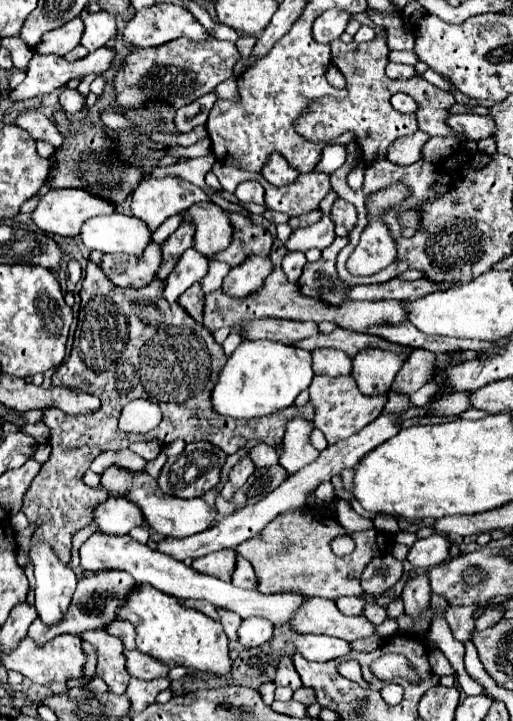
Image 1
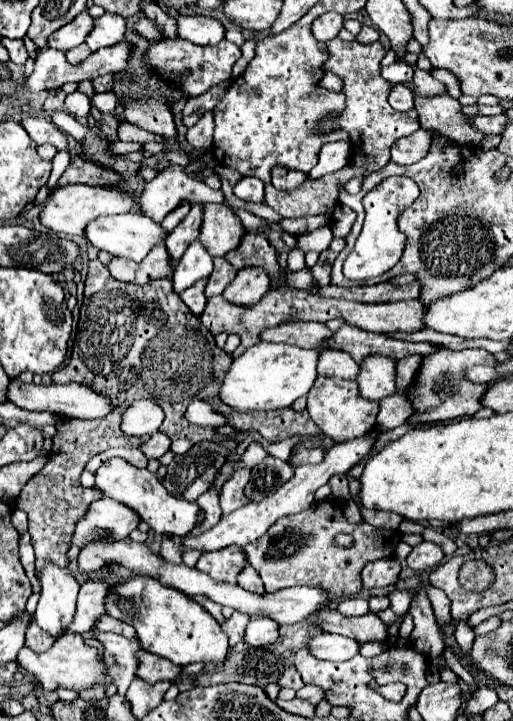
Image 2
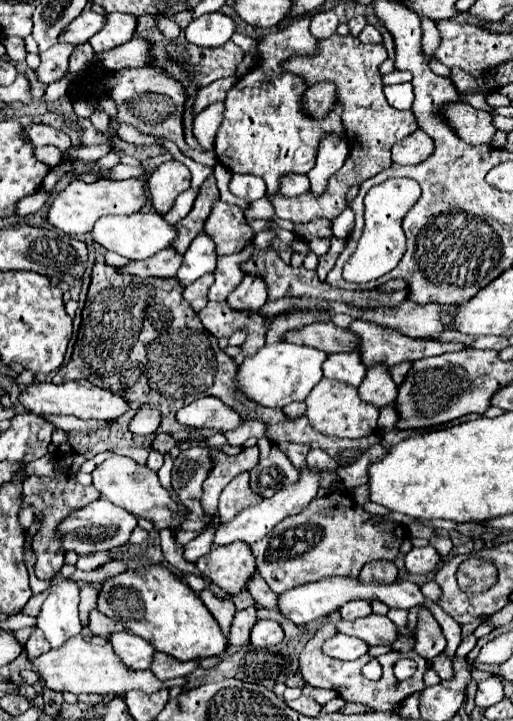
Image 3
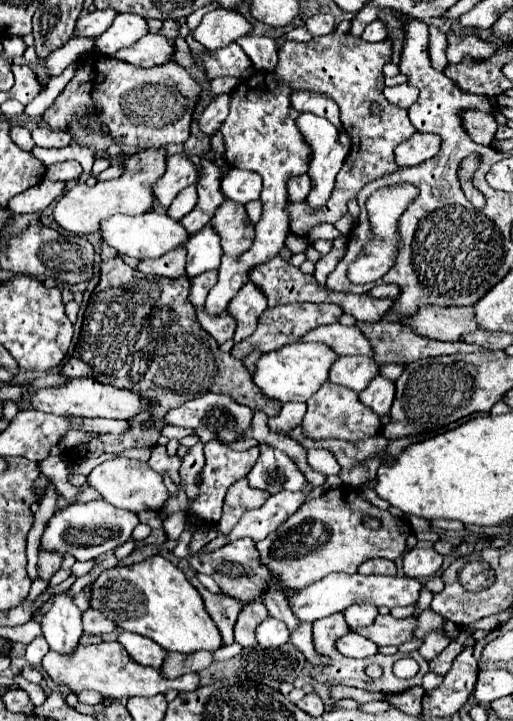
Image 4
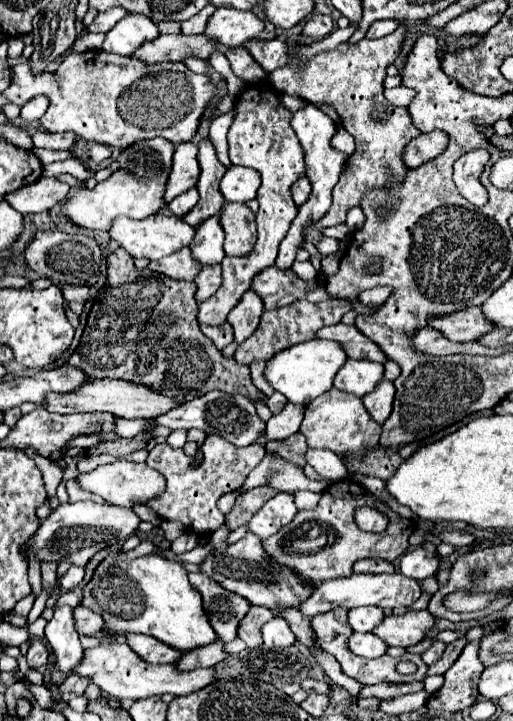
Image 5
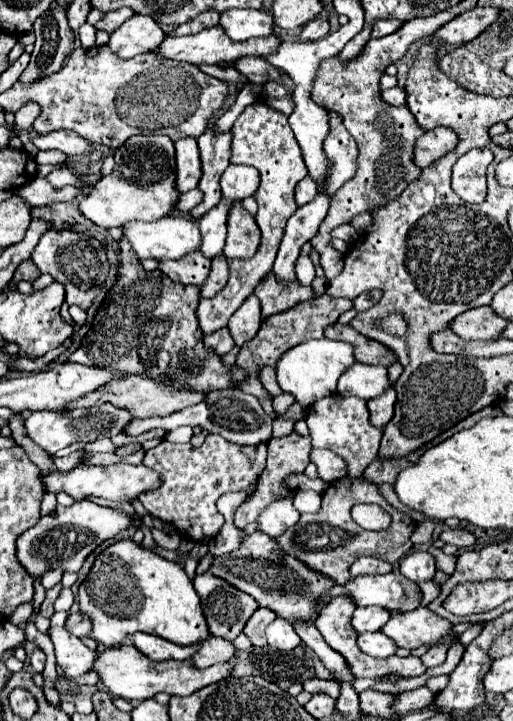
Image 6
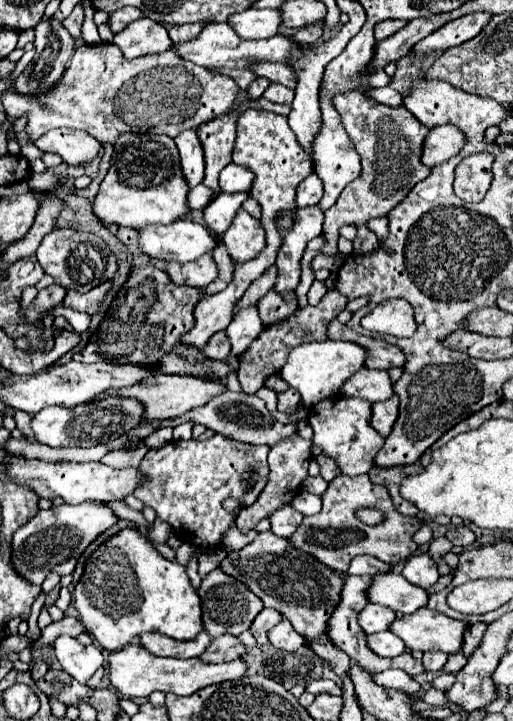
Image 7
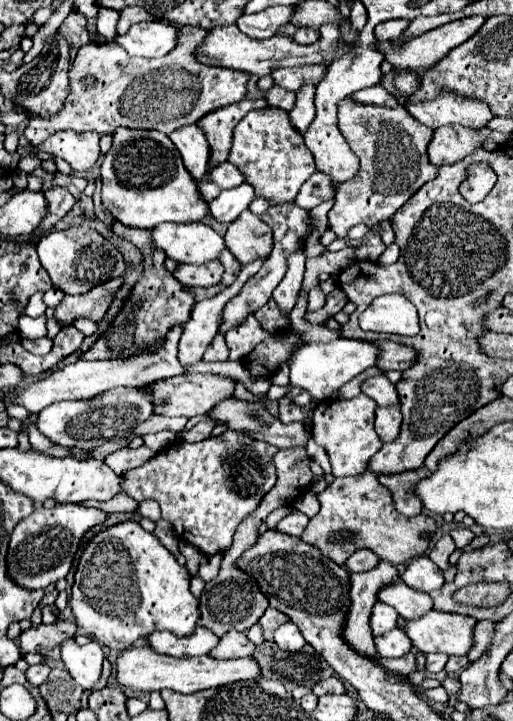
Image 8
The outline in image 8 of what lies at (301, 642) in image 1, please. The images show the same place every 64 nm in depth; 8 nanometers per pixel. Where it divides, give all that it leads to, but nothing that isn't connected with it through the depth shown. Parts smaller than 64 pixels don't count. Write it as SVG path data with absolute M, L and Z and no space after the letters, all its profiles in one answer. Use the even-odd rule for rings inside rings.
M394 628L382 636L376 636L374 644L376 644L378 654L384 658L400 658L412 650L412 640L404 636L402 628Z

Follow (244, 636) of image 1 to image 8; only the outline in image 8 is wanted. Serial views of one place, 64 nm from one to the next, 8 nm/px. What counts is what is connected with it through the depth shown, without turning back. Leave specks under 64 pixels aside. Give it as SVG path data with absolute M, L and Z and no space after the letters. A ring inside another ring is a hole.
M292 622L282 624L282 626L276 630L274 642L276 642L282 650L288 650L288 652L298 652L298 650L306 644L304 636L300 636L296 624L292 624Z

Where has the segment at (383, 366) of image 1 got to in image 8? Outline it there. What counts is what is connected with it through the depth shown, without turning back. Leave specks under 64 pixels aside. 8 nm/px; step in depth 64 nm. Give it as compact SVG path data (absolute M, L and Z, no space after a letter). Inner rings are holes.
M380 406L376 410L376 432L384 444L396 440L396 436L400 434L400 424L402 424L400 408L396 408L396 406L382 408Z

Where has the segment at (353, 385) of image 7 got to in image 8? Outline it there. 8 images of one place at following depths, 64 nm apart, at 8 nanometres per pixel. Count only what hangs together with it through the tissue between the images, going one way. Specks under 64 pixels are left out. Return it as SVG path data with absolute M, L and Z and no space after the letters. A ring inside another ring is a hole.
M382 374L376 378L368 378L362 384L362 392L378 402L378 406L396 406L400 404L396 386Z

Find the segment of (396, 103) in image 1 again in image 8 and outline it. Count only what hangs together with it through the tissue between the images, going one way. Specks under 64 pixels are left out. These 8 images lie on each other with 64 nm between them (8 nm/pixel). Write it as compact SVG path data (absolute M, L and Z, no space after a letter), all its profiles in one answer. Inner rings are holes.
M372 86L360 92L354 92L350 100L358 104L374 104L374 106L386 106L386 108L394 108L398 104L398 100L390 92L386 92L382 86Z

